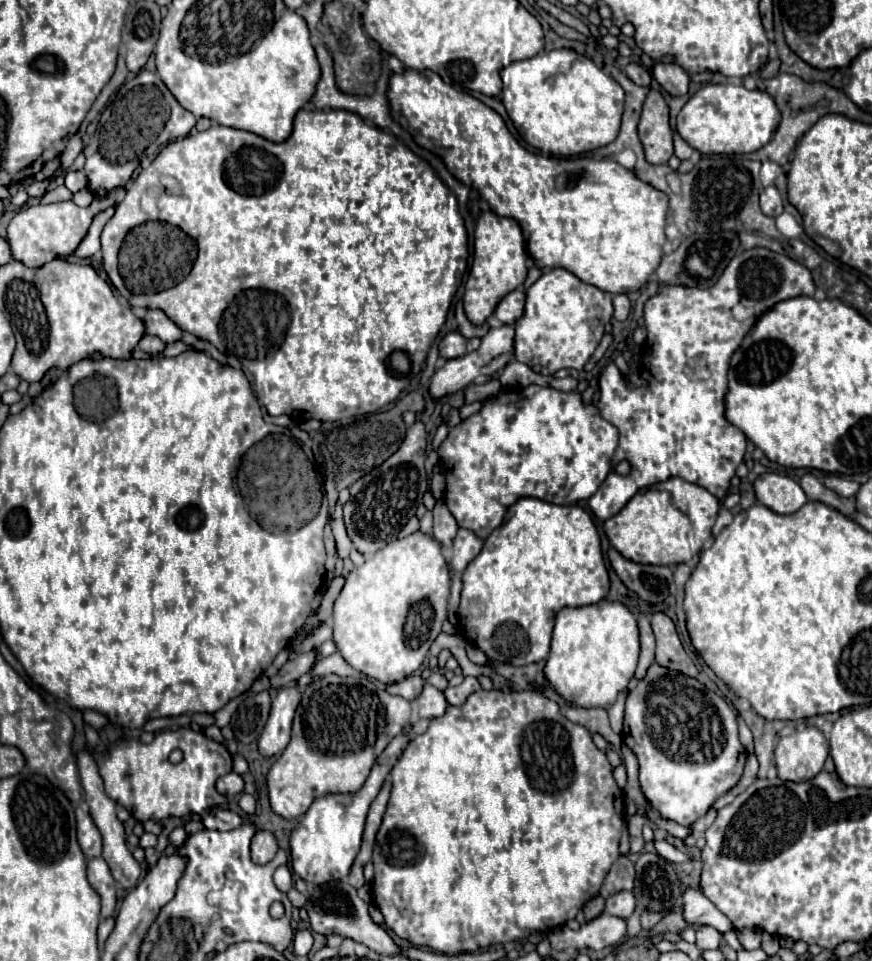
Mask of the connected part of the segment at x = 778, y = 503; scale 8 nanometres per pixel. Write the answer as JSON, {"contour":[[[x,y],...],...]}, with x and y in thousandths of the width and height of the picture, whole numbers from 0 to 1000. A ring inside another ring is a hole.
{"contour":[[[889,491],[873,493],[866,499],[866,516],[891,535],[909,535],[925,522],[921,508],[912,499]]]}

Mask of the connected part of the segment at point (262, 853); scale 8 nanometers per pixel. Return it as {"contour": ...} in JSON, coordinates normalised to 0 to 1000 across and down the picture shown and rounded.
{"contour":[[[297,864],[288,874],[288,895],[292,899],[306,899],[318,889],[318,884],[318,874],[306,864]]]}

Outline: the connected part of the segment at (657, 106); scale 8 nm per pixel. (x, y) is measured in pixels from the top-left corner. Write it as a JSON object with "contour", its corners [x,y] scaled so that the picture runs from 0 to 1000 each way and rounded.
{"contour":[[[744,94],[740,106],[737,106],[737,117],[733,125],[733,144],[740,154],[740,164],[747,171],[763,171],[772,162],[772,146],[769,146],[769,131],[767,131],[767,110],[763,102],[758,100],[756,94]]]}

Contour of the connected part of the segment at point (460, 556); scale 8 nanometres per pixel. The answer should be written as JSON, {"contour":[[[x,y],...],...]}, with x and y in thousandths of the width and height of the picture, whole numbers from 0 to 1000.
{"contour":[[[526,549],[522,562],[519,562],[519,581],[517,581],[517,591],[524,595],[531,595],[531,591],[552,574],[554,570],[554,562],[536,552],[536,549]]]}

